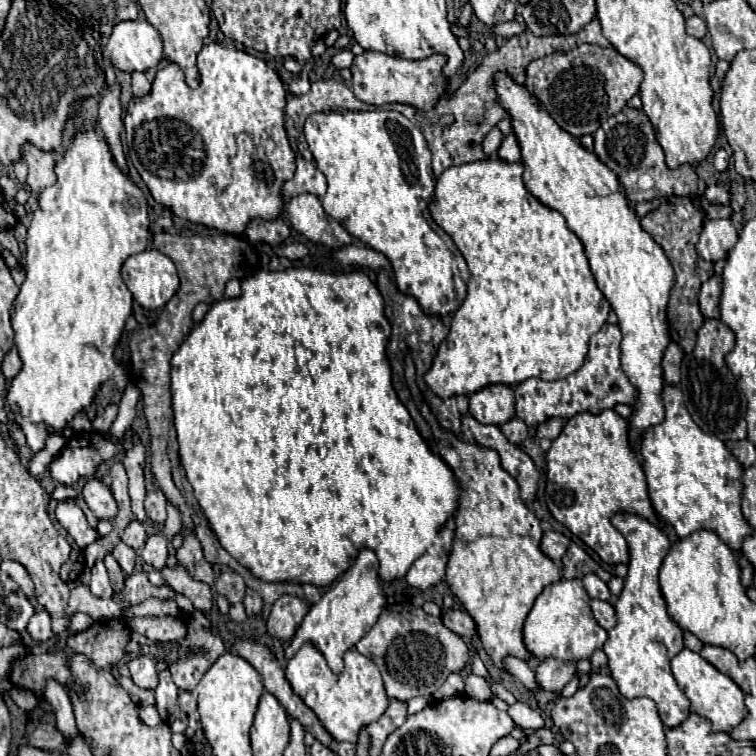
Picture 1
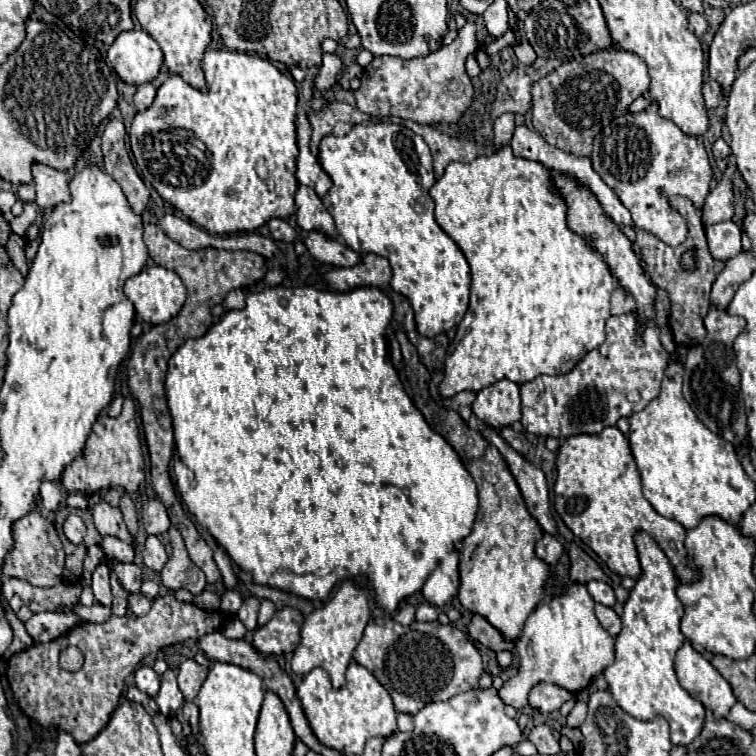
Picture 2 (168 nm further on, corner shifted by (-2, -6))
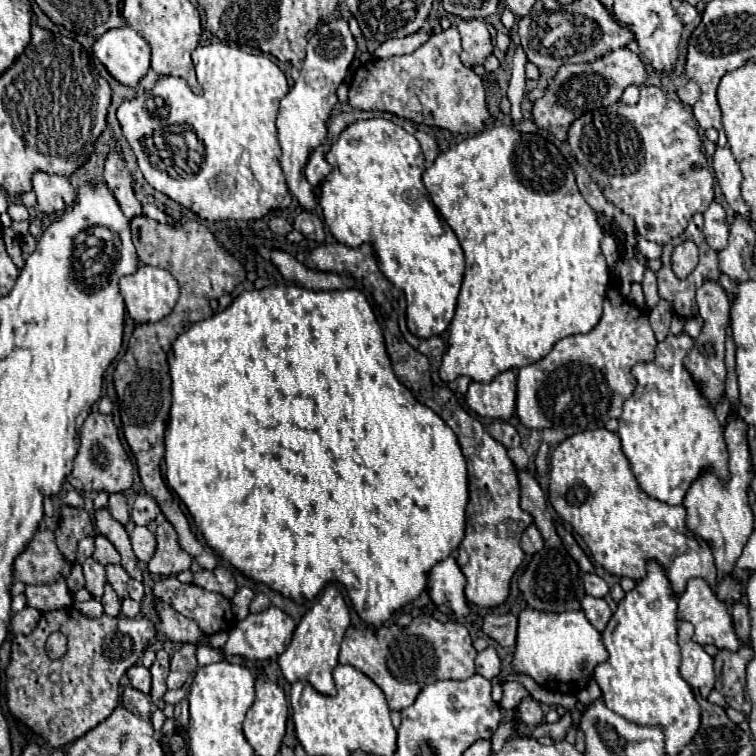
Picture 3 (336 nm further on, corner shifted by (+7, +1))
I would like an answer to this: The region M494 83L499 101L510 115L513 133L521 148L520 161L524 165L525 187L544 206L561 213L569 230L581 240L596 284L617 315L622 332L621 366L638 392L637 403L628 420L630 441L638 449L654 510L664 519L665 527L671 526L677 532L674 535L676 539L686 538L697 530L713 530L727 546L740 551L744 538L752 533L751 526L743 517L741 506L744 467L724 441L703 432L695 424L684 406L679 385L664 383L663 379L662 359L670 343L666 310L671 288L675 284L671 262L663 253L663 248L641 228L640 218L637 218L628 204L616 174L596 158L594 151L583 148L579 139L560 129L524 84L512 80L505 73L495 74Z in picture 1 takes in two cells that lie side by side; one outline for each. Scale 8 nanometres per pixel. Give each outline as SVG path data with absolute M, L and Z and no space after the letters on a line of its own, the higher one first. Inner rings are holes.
M505 73L495 74L494 83L499 101L510 115L513 133L521 148L520 161L524 165L525 187L544 206L561 213L567 221L569 230L581 240L596 284L617 315L618 325L622 332L621 366L638 392L637 403L628 420L630 441L637 448L642 432L648 426L655 426L656 423L664 420L664 407L660 394L662 394L664 385L662 359L667 345L670 343L666 310L671 288L675 284L675 273L671 262L663 253L663 248L641 228L640 218L637 218L628 204L623 186L619 184L616 174L604 166L599 158L596 158L594 151L583 148L579 144L579 139L560 129L560 126L556 125L555 120L549 116L543 106L540 106L537 98L527 91L524 84L512 80Z
M664 383L660 399L664 407L663 422L648 426L642 432L637 447L641 459L641 467L646 476L651 504L656 512L664 519L665 527L673 528L677 534L674 538L686 538L697 530L713 530L727 546L740 551L743 540L752 533L742 513L742 490L744 467L733 456L724 441L703 432L691 418L684 406L683 394L679 385Z

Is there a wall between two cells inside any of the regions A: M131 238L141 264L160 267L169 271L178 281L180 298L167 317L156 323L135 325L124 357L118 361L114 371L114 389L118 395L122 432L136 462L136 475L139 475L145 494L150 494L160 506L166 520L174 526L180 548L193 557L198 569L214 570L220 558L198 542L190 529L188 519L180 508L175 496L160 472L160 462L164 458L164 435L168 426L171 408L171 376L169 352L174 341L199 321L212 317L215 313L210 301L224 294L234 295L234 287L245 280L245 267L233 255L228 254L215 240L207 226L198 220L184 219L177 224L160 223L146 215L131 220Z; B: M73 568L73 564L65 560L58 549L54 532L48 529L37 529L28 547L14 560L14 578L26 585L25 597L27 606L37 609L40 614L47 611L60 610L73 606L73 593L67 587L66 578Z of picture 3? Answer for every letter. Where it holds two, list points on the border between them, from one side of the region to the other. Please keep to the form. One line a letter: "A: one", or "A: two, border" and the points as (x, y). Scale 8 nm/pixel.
A: one
B: two, border (65, 578), (60, 577), (48, 584), (28, 584), (26, 586)

